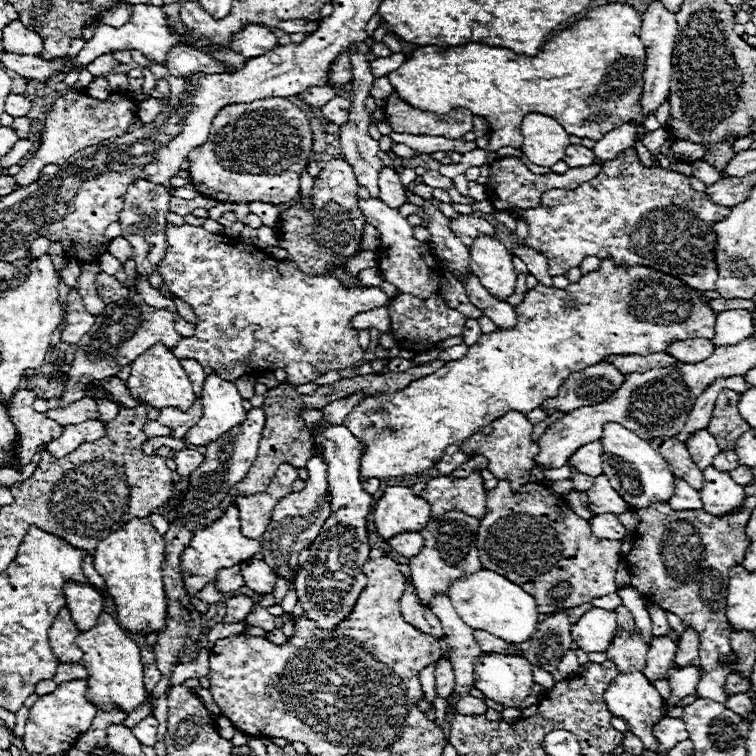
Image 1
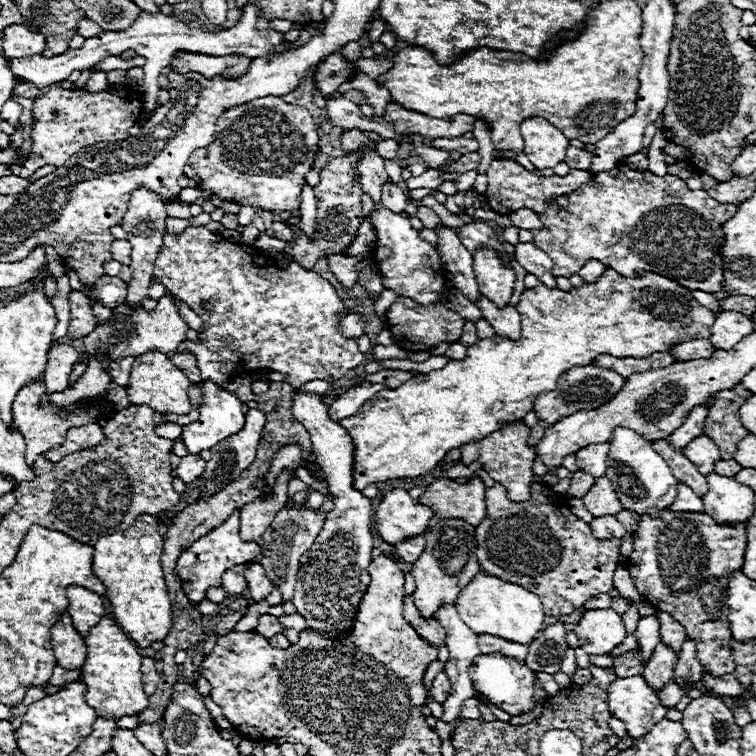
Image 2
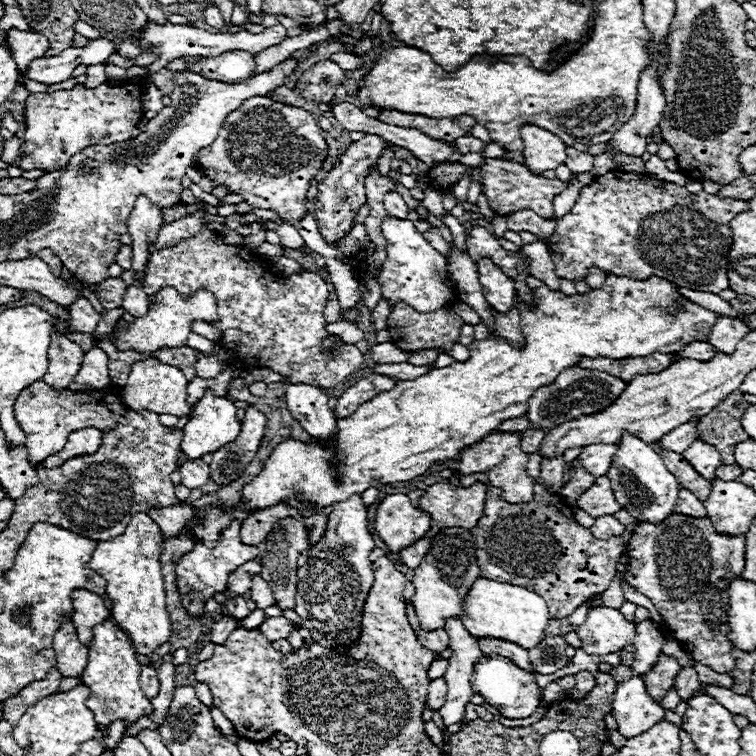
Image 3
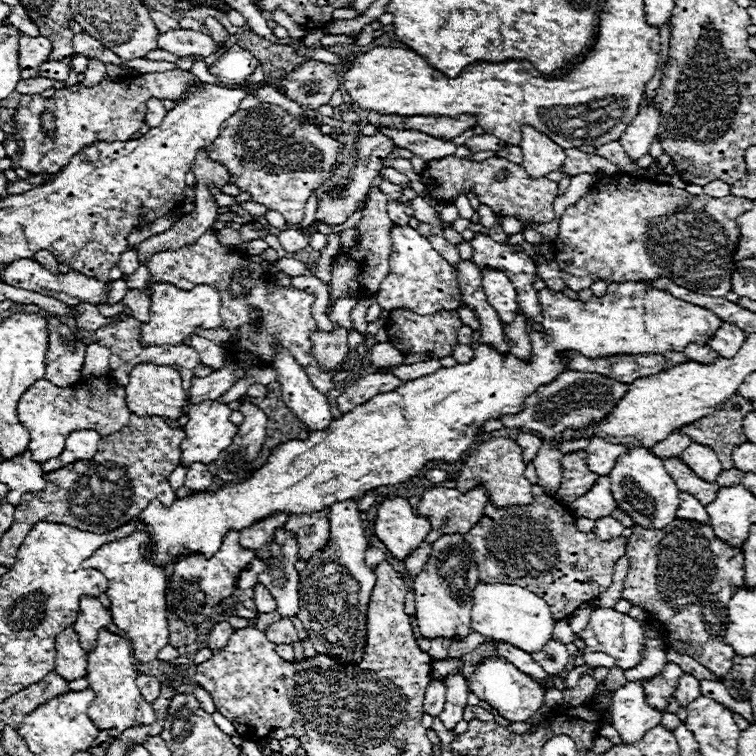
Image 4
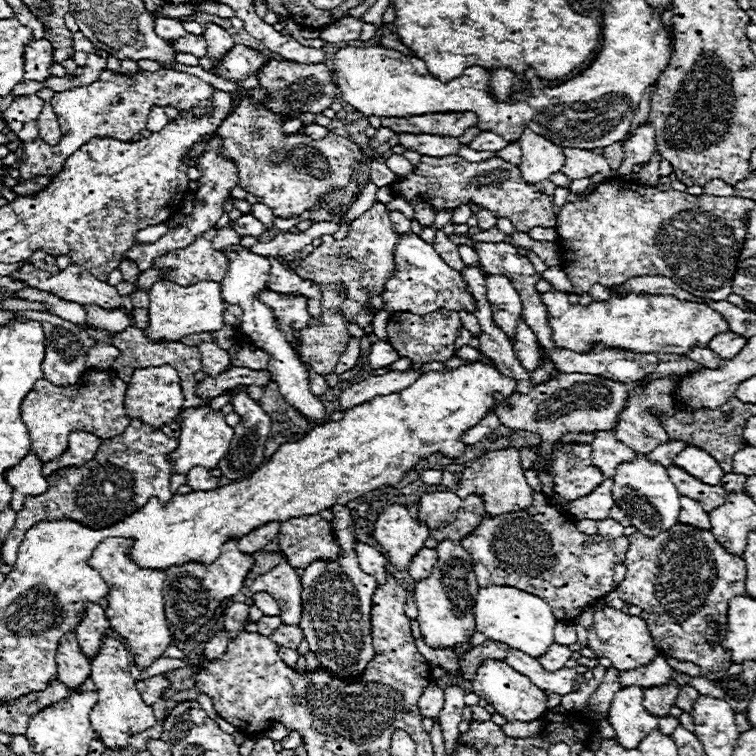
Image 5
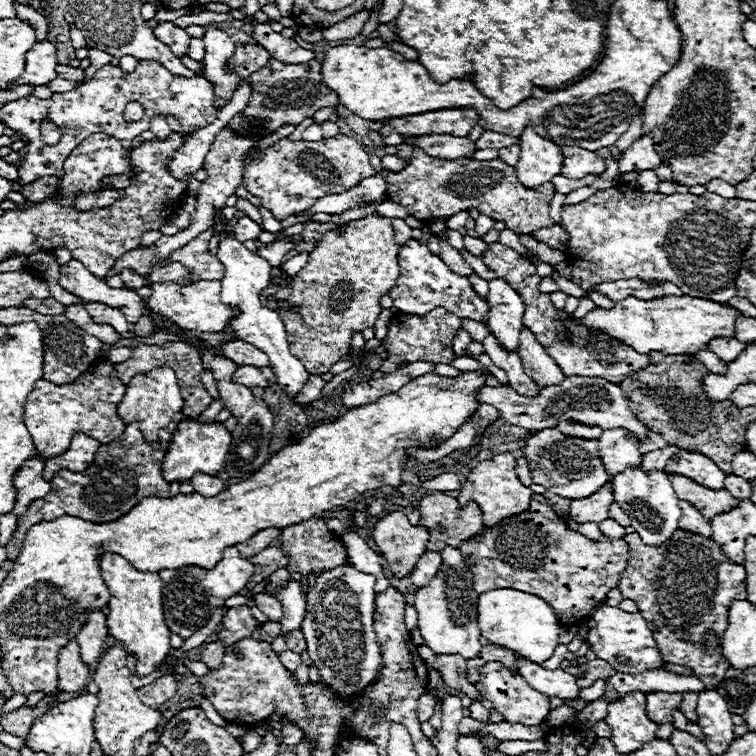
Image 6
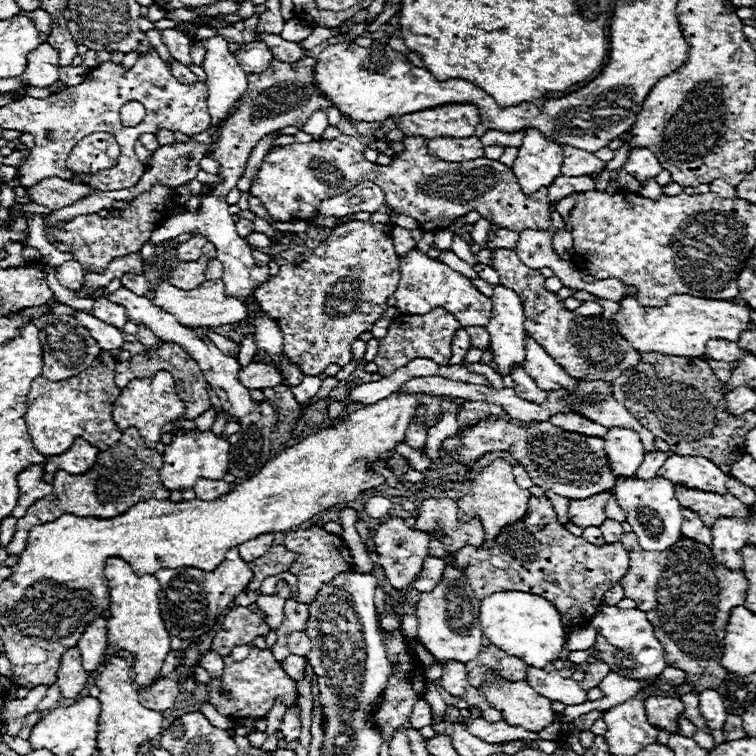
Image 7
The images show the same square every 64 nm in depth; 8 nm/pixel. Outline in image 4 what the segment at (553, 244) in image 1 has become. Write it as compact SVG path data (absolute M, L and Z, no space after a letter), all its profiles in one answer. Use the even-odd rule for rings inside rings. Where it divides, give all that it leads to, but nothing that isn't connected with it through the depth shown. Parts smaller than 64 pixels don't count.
M618 174L602 176L588 194L584 194L576 204L568 206L562 218L558 220L560 230L552 240L556 250L556 264L560 266L562 280L574 290L580 292L590 288L594 280L610 282L640 282L654 276L666 276L690 292L702 292L706 296L726 296L732 288L730 278L734 272L734 254L740 240L740 228L736 218L746 210L752 210L752 200L738 196L692 196L686 190L674 188L670 184L656 184L642 176Z

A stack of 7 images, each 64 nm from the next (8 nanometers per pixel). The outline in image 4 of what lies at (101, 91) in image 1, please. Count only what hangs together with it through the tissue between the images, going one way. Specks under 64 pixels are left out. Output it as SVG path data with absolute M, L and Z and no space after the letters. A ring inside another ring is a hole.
M98 59L88 60L86 70L84 70L84 86L94 86L94 82L98 82L102 76L106 74L106 64Z

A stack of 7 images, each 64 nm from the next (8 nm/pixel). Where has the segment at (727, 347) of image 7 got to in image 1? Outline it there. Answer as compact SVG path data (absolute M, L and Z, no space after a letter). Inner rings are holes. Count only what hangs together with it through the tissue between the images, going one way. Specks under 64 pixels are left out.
M724 310L718 312L714 324L714 346L734 346L740 340L754 334L752 314L748 310Z

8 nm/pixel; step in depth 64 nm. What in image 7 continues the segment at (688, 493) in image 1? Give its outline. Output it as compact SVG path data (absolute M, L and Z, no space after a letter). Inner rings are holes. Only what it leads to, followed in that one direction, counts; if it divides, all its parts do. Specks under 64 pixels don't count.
M682 508L682 534L686 538L692 538L692 540L698 540L700 544L706 544L708 548L712 546L712 534L710 534L710 528L704 526L704 522L698 518L696 512L688 510L688 508Z

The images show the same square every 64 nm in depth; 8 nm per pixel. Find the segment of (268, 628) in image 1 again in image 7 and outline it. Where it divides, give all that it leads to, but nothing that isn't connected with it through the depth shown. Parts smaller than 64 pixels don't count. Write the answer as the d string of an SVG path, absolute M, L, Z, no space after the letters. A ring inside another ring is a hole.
M292 632L288 636L288 648L292 654L306 658L308 652L312 650L312 644L310 644L310 638L306 636L306 632Z

